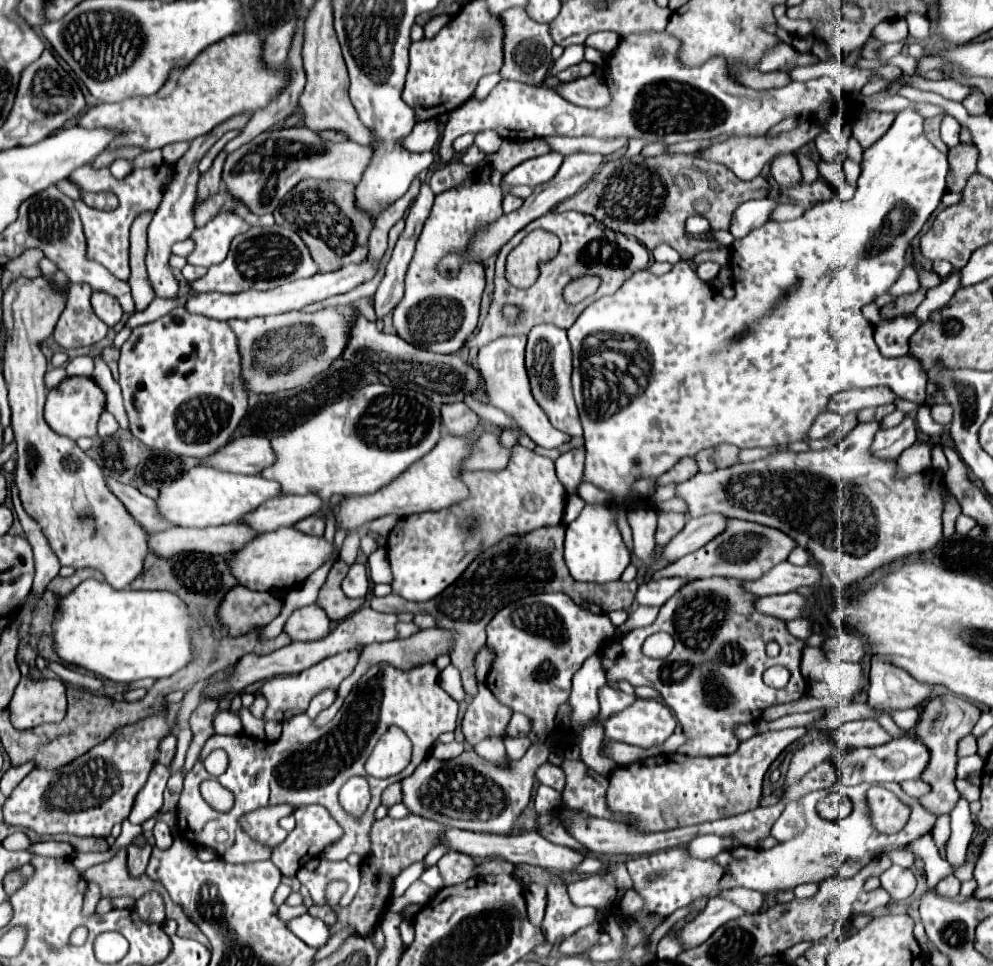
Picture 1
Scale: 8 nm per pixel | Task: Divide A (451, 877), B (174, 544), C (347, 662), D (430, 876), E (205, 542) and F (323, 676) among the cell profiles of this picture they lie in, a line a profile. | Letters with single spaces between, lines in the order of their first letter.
A
B E
C F
D

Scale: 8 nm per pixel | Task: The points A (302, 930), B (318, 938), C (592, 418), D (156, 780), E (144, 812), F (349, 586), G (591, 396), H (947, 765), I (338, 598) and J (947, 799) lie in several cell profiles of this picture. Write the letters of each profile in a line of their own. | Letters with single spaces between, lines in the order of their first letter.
A B
C G
D E
F
H J
I

